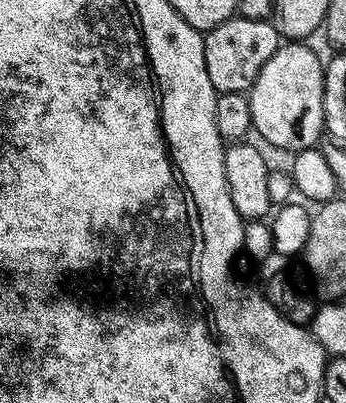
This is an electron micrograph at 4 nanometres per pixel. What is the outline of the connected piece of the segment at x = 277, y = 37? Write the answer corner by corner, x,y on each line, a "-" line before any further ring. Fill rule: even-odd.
232,16
212,30
206,31
203,39
205,48
205,68
209,72
209,80
213,80
213,88
219,94
242,94
250,91
257,78
257,72
277,52
281,45
281,35
274,21
245,20

